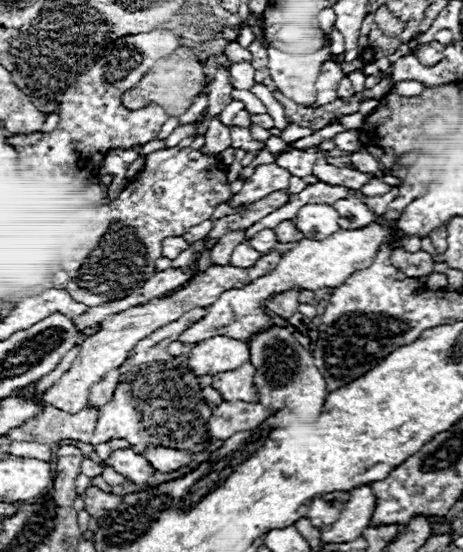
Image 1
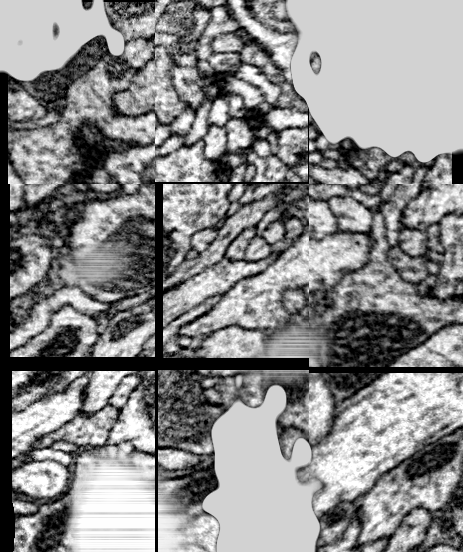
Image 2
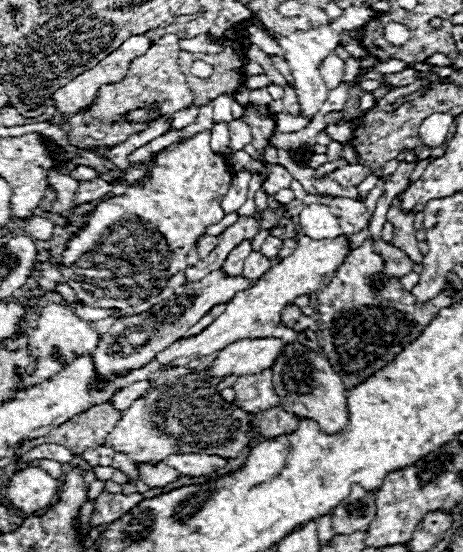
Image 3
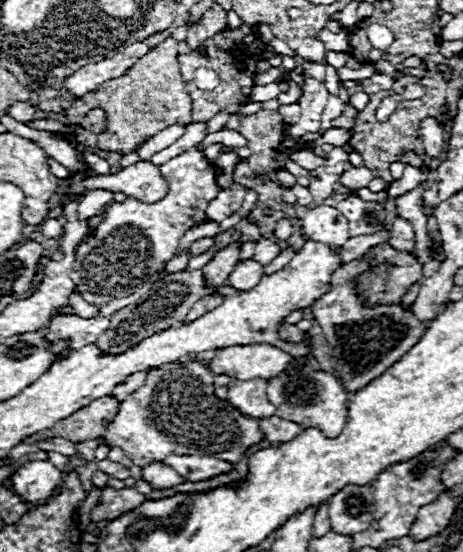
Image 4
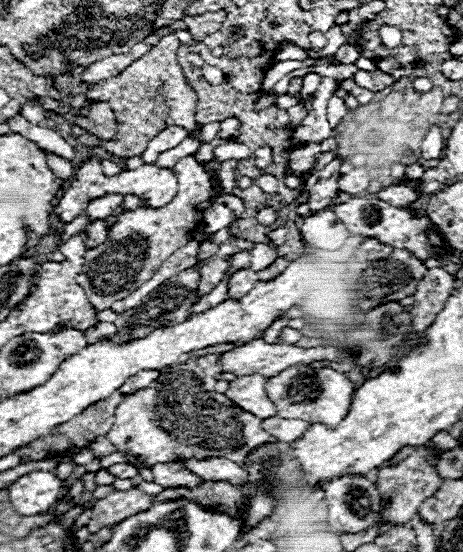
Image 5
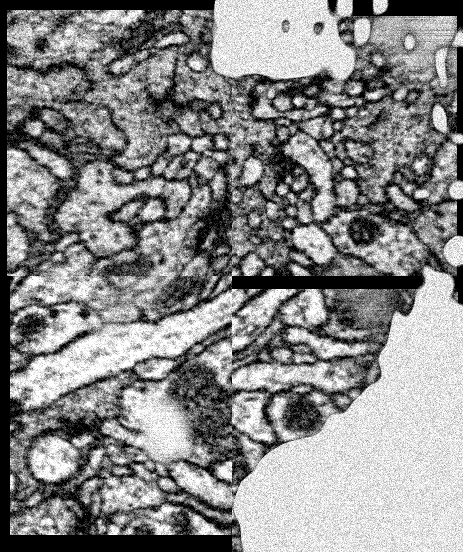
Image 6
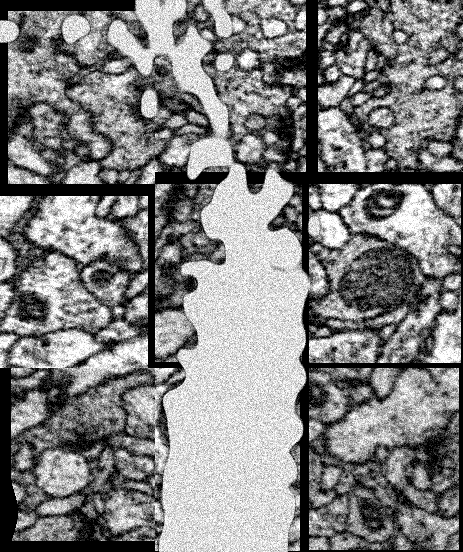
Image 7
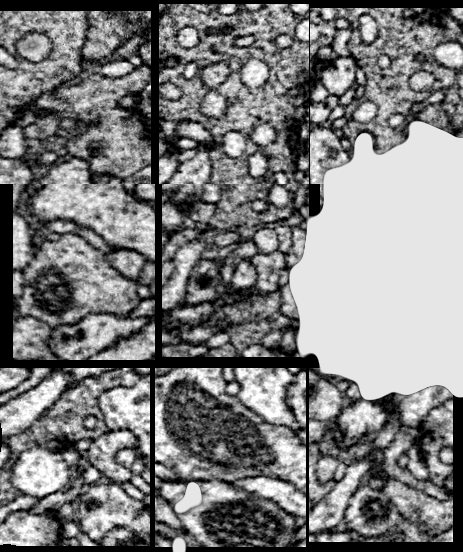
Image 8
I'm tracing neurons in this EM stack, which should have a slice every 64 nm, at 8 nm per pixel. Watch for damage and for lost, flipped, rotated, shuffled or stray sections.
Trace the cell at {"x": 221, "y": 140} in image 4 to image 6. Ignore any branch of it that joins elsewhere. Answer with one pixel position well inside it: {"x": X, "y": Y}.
{"x": 206, "y": 169}

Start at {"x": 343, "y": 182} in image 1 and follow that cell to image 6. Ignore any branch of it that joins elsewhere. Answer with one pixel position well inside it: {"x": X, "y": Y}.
{"x": 348, "y": 191}

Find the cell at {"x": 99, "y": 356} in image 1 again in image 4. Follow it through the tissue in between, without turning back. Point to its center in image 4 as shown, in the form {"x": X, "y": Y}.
{"x": 165, "y": 306}

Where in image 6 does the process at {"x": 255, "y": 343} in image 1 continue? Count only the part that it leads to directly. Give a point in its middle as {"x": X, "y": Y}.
{"x": 311, "y": 418}

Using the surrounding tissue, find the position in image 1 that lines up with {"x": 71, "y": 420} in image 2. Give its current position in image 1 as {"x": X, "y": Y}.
{"x": 53, "y": 411}

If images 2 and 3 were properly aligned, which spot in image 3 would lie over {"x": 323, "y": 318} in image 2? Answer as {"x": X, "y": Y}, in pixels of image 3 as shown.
{"x": 323, "y": 314}

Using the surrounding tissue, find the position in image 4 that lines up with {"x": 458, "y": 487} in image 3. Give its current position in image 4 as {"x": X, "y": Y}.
{"x": 452, "y": 483}

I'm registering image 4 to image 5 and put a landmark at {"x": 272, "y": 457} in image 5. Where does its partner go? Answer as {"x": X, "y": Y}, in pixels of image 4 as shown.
{"x": 277, "y": 460}

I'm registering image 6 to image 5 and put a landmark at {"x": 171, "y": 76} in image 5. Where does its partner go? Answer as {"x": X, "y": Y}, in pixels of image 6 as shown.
{"x": 175, "y": 82}

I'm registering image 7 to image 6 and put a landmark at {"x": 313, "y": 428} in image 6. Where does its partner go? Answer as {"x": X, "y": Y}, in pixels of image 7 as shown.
{"x": 318, "y": 404}

